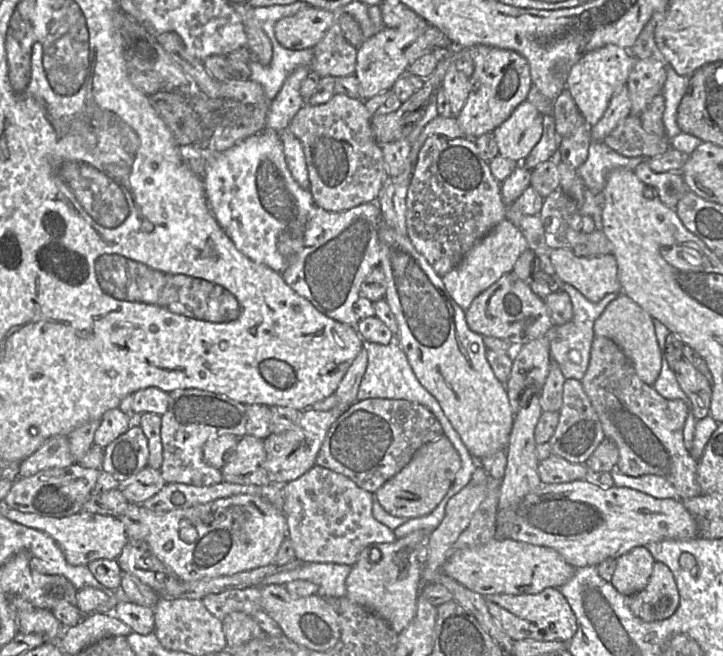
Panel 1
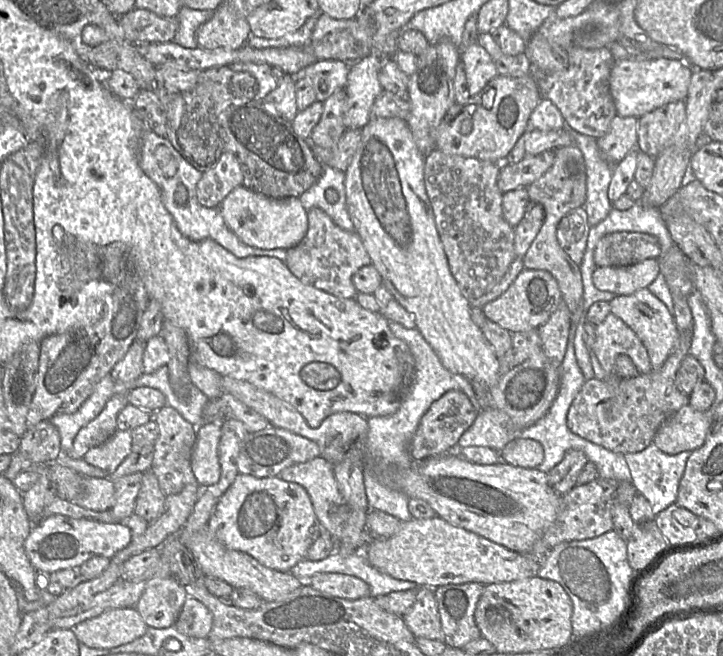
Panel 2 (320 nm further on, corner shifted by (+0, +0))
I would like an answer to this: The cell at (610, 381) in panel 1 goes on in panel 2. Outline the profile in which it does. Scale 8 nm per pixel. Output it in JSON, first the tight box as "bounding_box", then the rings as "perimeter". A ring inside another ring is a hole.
{"bounding_box":[590,313,652,377],"perimeter":[[[610,313],[603,322],[595,326],[595,335],[590,351],[609,377],[615,376],[614,363],[621,354],[632,359],[639,374],[652,371],[646,347],[635,332],[617,316]]]}

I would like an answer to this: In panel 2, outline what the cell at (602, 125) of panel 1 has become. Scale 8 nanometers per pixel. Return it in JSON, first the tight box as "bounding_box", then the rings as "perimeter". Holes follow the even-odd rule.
{"bounding_box":[596,116,638,166],"perimeter":[[[615,116],[607,133],[596,139],[602,157],[615,166],[636,149],[637,134],[638,118]]]}

